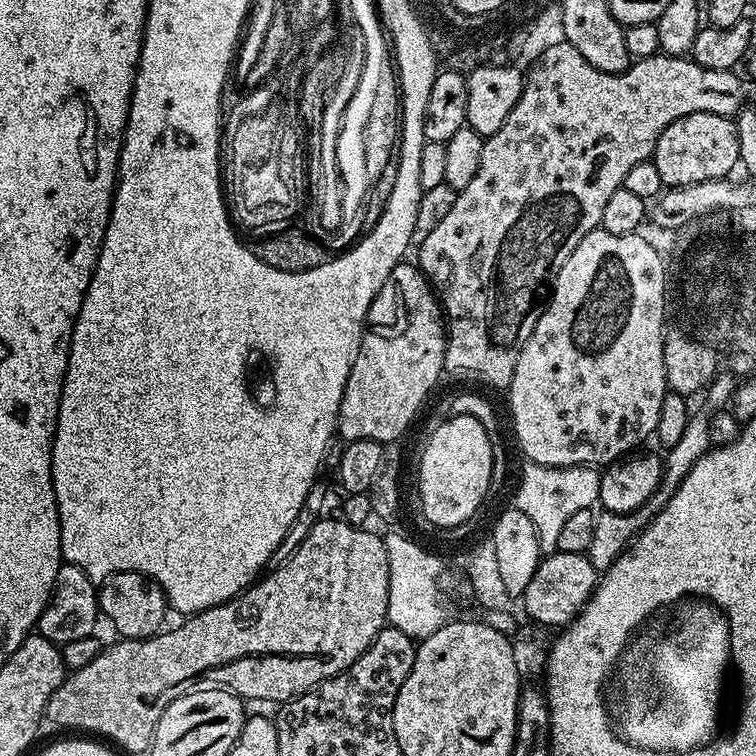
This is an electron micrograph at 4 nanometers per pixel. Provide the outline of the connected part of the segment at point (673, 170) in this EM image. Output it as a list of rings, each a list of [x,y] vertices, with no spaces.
[[[695,112],[686,118],[678,118],[656,139],[656,172],[664,186],[700,183],[703,180],[727,177],[735,164],[741,163],[738,124],[735,119],[709,112]]]

